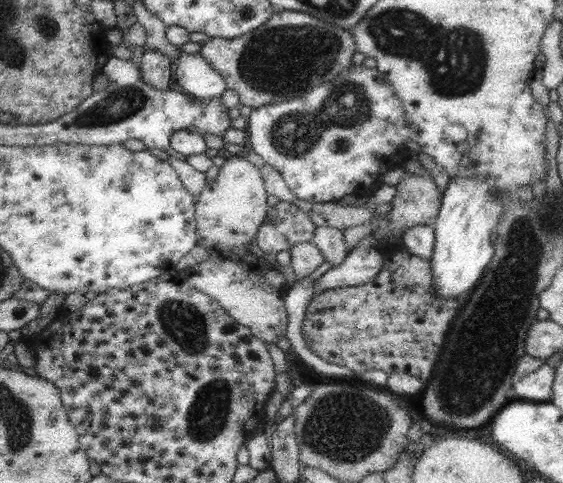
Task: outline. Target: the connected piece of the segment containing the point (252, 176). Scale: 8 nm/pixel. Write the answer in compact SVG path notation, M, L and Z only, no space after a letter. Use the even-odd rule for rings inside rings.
M244 157L225 160L215 178L207 180L199 196L195 198L196 245L200 248L205 247L208 257L199 262L199 265L186 269L184 278L195 289L218 301L218 304L239 325L249 328L255 339L259 339L265 345L276 345L277 337L285 337L286 332L287 319L282 300L285 294L283 278L262 257L257 257L246 249L246 245L253 241L257 228L265 219L268 208L265 198L266 191L260 168L245 160Z

